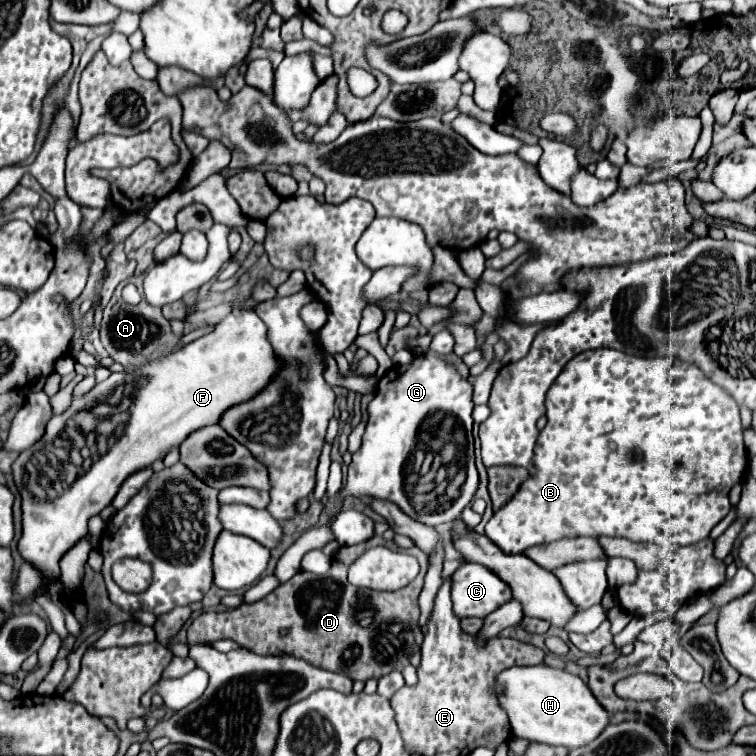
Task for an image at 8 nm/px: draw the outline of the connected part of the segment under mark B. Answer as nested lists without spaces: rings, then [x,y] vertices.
[[[612,348],[586,350],[574,356],[554,380],[546,394],[546,426],[540,430],[536,452],[532,464],[528,466],[528,480],[520,484],[520,492],[500,510],[494,512],[490,522],[486,524],[486,536],[508,554],[522,554],[526,548],[536,544],[548,544],[552,540],[562,540],[564,536],[616,536],[632,542],[650,542],[658,546],[686,546],[696,544],[708,538],[710,530],[730,512],[728,492],[734,484],[738,484],[748,474],[748,452],[742,442],[742,424],[736,400],[724,392],[718,384],[714,384],[698,366],[690,362],[682,362],[676,356],[656,356],[656,358],[640,358],[630,356]]]

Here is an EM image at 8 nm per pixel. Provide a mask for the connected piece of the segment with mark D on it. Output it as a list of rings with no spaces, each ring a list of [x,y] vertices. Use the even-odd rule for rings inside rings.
[[[368,540],[358,546],[340,546],[332,556],[330,570],[322,576],[302,570],[258,602],[242,604],[226,612],[202,612],[188,628],[188,646],[212,646],[212,642],[228,638],[260,656],[292,654],[314,666],[342,672],[352,680],[364,682],[368,678],[382,678],[392,670],[404,670],[410,664],[412,652],[422,646],[418,594],[424,586],[428,558],[418,548],[410,548],[410,554],[416,556],[420,564],[418,576],[396,592],[374,592],[356,588],[346,580],[350,564],[368,548]],[[280,628],[288,628],[286,638],[280,636]]]

